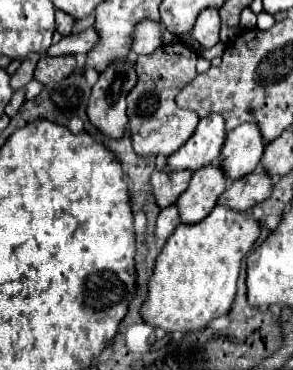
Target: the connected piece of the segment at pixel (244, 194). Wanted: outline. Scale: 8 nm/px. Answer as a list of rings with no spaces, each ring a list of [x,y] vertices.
[[[259,169],[233,181],[233,185],[219,197],[219,203],[235,211],[251,211],[257,203],[265,201],[271,191],[273,177],[265,169]]]

